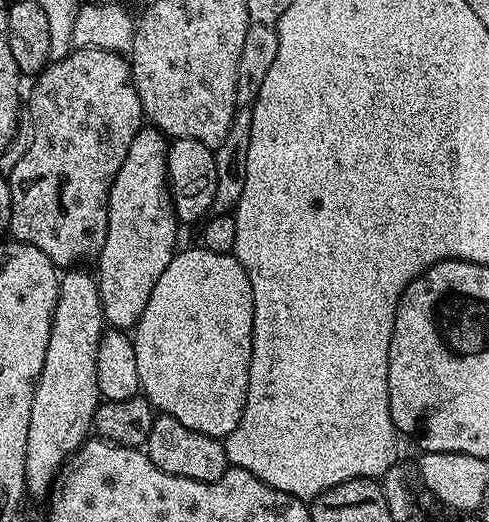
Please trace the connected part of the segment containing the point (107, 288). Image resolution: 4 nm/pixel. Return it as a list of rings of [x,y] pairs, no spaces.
[[[153,126],[139,128],[110,187],[108,226],[104,246],[96,257],[96,265],[98,264],[96,279],[100,290],[103,321],[114,330],[130,330],[138,323],[140,314],[144,314],[144,306],[148,306],[152,286],[156,286],[160,274],[164,274],[168,262],[172,262],[176,251],[174,243],[178,240],[180,221],[174,215],[174,202],[170,199],[170,181],[166,175],[167,147],[167,137],[157,128]]]

